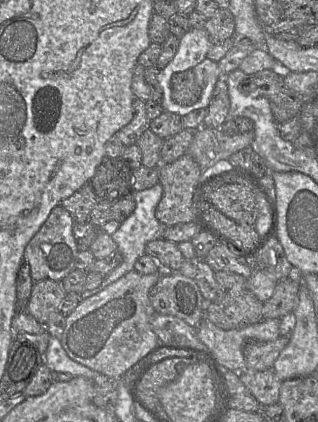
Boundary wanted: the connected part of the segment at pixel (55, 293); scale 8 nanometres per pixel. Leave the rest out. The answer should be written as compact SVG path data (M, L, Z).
M44 279L36 282L25 311L45 326L50 315L59 311L66 294L61 281Z

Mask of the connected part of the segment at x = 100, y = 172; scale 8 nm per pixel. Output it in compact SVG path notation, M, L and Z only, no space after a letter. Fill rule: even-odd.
M104 157L86 184L93 189L96 203L113 204L133 196L133 169L121 157Z

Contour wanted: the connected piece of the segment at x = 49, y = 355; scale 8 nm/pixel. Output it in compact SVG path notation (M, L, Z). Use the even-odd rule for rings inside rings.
M50 336L46 352L44 353L44 363L53 372L71 374L72 376L86 377L94 384L104 383L110 378L72 360L64 348L60 339Z

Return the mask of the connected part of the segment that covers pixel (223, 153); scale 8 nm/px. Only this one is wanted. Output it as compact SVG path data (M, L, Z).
M200 127L188 147L187 154L201 167L207 169L248 146L253 146L254 131L229 135L221 128Z

